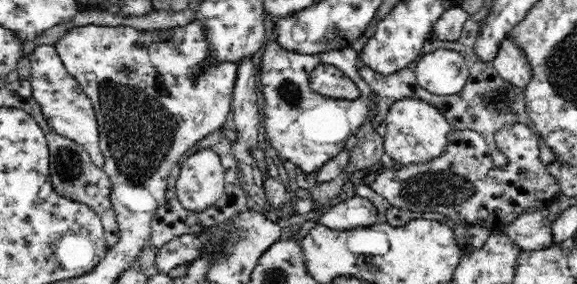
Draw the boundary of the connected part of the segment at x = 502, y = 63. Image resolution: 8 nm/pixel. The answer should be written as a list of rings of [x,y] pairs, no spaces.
[[[507,37],[501,43],[499,55],[492,59],[491,65],[501,78],[515,87],[523,89],[529,83],[530,67],[525,52]]]

